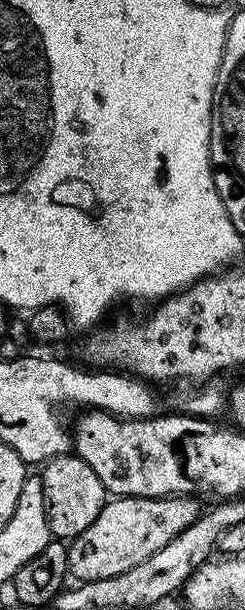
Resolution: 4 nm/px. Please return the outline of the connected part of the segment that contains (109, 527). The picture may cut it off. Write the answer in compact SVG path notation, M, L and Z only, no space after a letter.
M116 497L106 502L97 519L67 545L67 568L76 582L113 579L149 555L157 555L165 543L177 539L185 527L199 518L200 498L190 497Z

